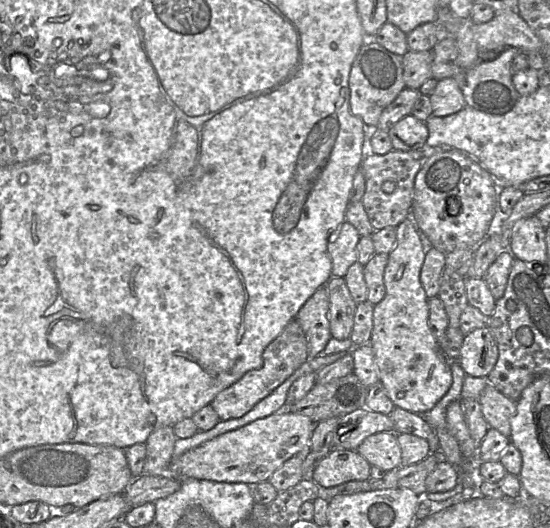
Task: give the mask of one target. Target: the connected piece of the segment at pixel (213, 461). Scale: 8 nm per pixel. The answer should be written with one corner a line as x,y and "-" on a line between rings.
281,410
225,432
186,451
177,459
174,459
173,451
172,474
181,478
228,483
257,484
268,481
285,461
308,448
316,424
307,416

